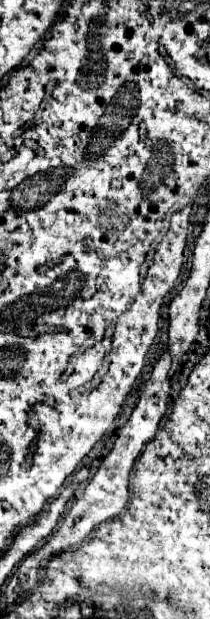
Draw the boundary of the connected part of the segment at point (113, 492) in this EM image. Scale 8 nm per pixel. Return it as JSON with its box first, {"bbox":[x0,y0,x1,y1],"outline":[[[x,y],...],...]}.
{"bbox":[52,354,170,552],"outline":[[[164,354],[158,364],[154,366],[150,380],[146,382],[142,394],[140,394],[140,402],[136,404],[130,420],[126,422],[126,426],[120,430],[110,454],[102,460],[102,464],[98,466],[94,478],[88,482],[88,486],[84,488],[82,496],[78,496],[72,504],[72,508],[66,512],[66,516],[60,522],[60,528],[52,534],[52,542],[54,542],[54,552],[58,550],[66,550],[72,546],[80,546],[84,542],[84,538],[102,522],[118,516],[124,506],[128,504],[128,478],[130,478],[130,470],[134,466],[134,460],[140,456],[142,446],[152,440],[152,436],[158,430],[158,424],[162,420],[162,416],[166,414],[166,404],[168,404],[168,392],[170,392],[170,382],[168,382],[168,370],[170,370],[170,356]]]}

